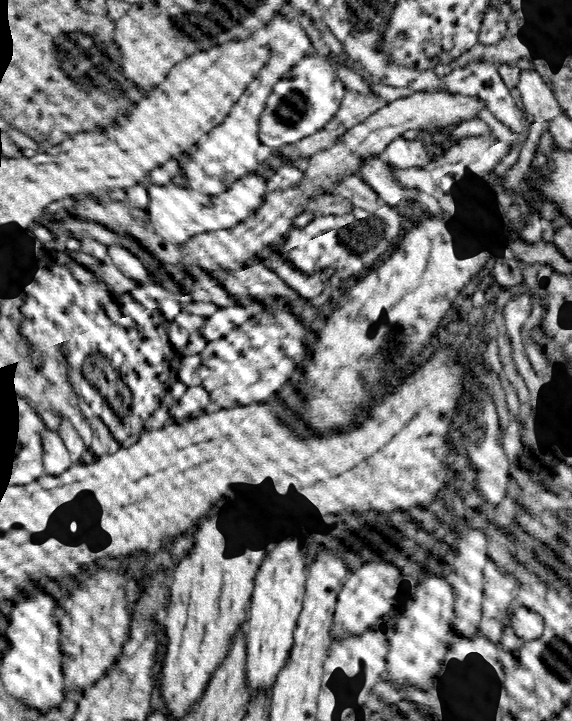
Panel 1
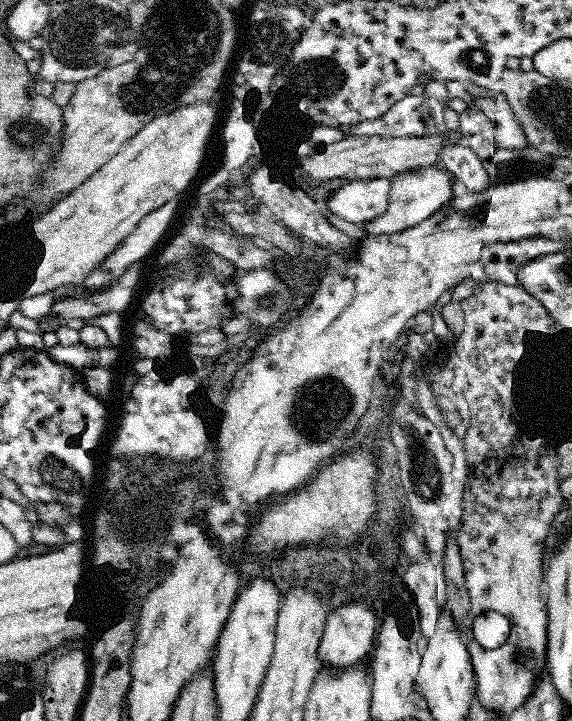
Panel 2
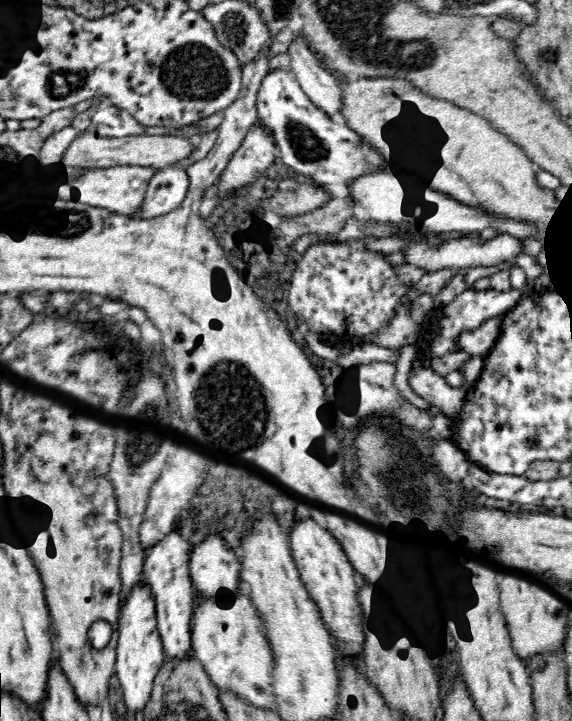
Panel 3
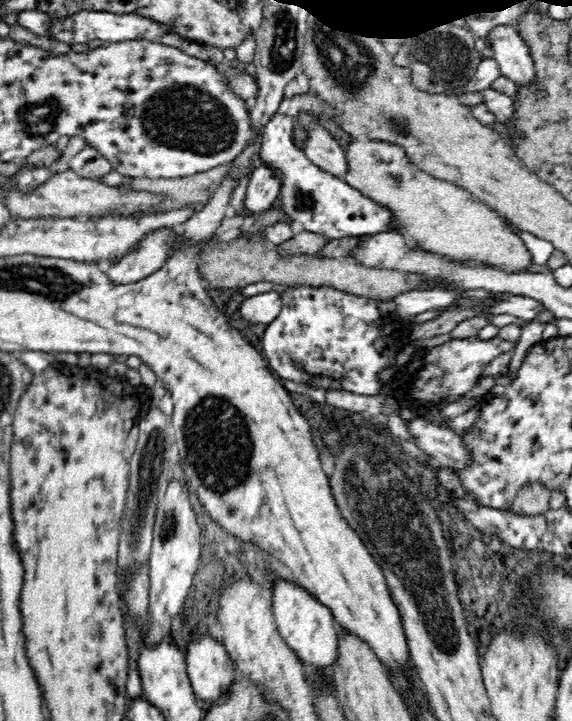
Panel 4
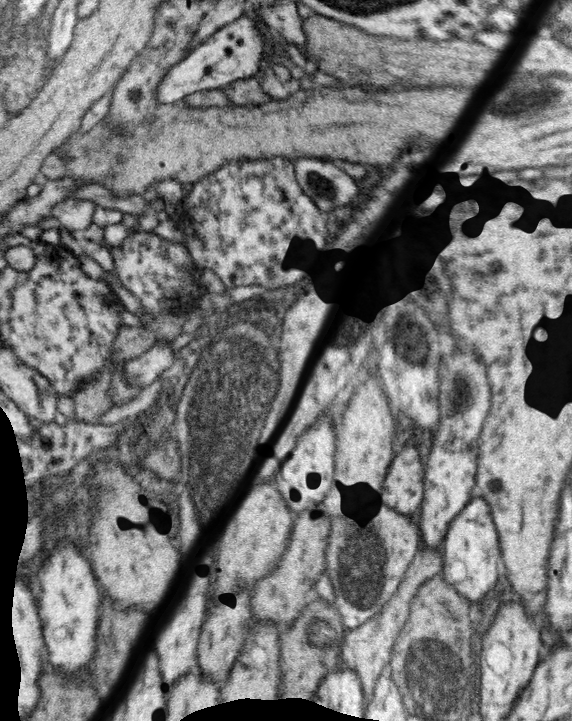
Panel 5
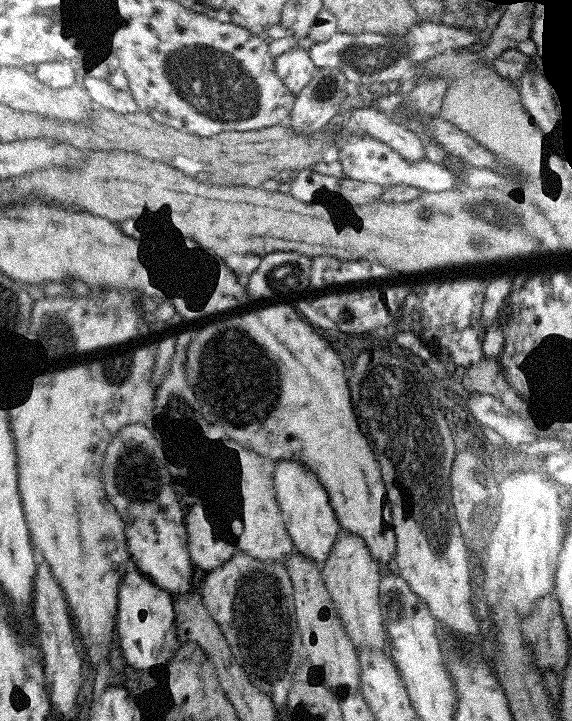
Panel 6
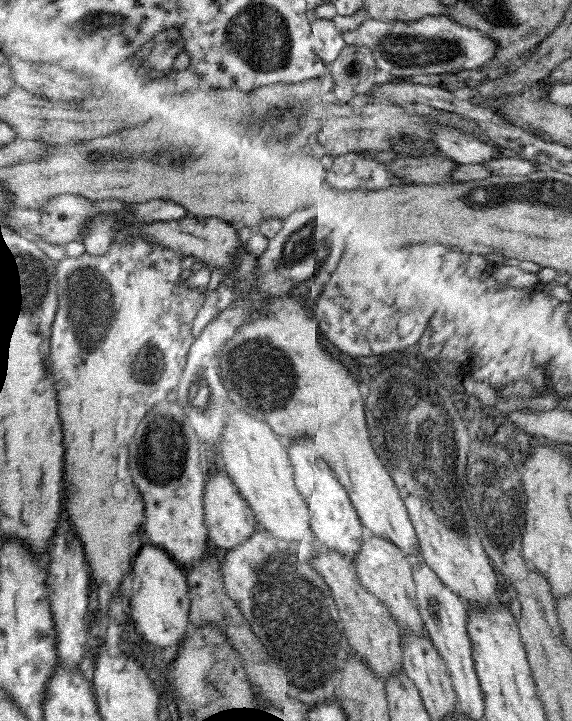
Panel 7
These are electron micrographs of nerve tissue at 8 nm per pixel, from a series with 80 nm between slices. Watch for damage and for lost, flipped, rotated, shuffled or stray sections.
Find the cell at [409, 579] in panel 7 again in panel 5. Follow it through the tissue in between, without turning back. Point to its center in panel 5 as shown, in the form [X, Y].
[256, 525]

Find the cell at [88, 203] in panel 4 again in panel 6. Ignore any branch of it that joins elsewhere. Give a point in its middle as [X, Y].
[15, 87]

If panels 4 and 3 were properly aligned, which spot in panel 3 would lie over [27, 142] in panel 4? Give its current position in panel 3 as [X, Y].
[59, 101]

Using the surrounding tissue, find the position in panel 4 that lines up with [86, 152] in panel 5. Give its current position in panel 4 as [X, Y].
[515, 252]

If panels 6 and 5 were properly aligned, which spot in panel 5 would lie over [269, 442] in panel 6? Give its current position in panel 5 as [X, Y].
[330, 371]

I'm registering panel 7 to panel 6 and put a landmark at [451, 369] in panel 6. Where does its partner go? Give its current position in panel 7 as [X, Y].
[480, 379]

